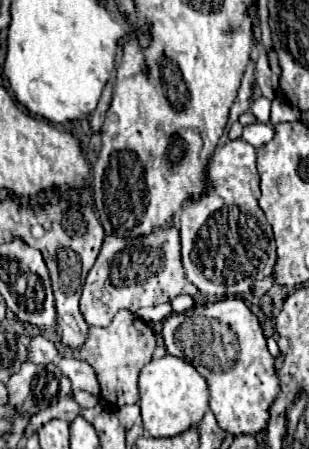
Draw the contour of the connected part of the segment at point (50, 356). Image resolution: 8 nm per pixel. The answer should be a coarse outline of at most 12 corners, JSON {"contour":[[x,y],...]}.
{"contour":[[44,337],[30,341],[32,363],[54,363],[58,349]]}

